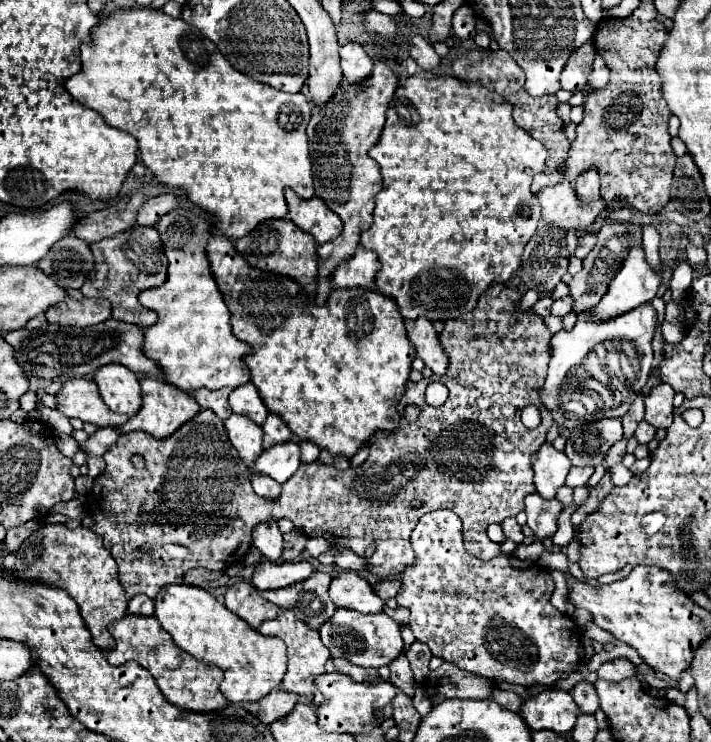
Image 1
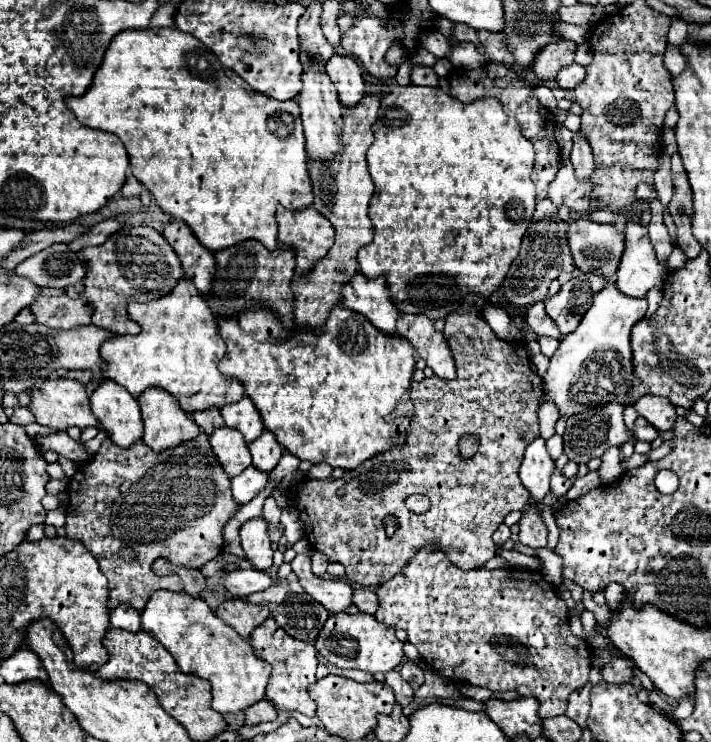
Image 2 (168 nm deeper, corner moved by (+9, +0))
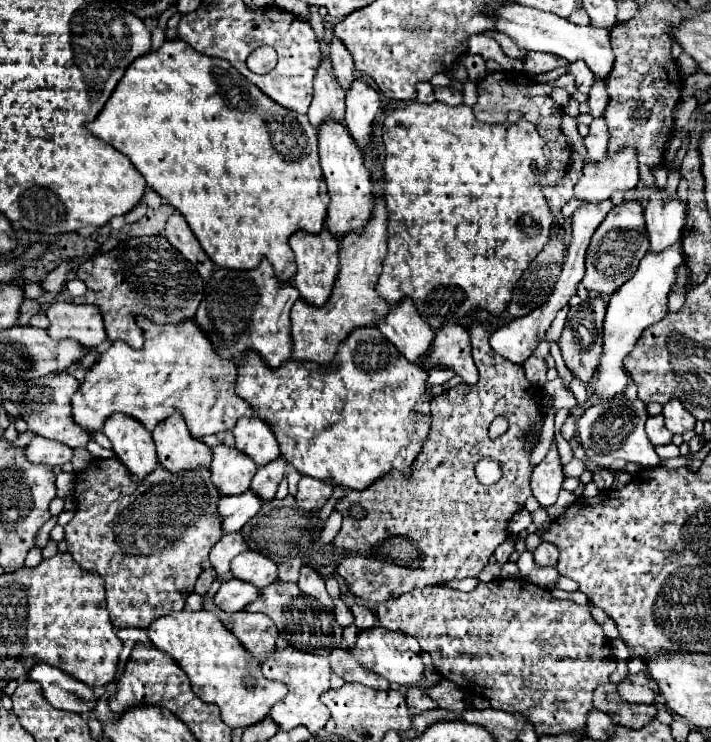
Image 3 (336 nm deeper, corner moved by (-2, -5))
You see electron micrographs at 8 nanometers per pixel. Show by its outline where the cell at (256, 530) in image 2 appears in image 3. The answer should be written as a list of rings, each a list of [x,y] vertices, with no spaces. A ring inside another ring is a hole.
[[[247,550],[231,560],[231,574],[237,580],[265,588],[277,580],[277,564],[259,552]]]

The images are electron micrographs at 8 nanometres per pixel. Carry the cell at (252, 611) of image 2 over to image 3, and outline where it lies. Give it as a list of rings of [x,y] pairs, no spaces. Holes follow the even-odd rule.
[[[235,612],[229,616],[227,628],[235,634],[241,646],[251,652],[253,658],[259,662],[263,662],[275,650],[275,640],[279,634],[269,616]]]

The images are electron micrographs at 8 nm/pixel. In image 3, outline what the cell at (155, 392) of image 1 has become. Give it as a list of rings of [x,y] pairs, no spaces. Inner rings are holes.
[[[179,414],[159,422],[153,430],[153,440],[157,446],[159,464],[167,472],[177,474],[183,470],[209,468],[211,464],[211,450],[187,432],[187,426]]]

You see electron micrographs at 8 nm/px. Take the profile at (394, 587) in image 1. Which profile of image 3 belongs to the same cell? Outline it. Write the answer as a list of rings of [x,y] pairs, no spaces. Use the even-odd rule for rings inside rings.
[[[355,604],[355,606],[351,608],[351,612],[353,612],[353,616],[355,616],[355,626],[357,626],[359,632],[369,630],[369,628],[373,628],[373,626],[377,624],[373,612],[367,610],[365,606],[357,606],[357,604]]]

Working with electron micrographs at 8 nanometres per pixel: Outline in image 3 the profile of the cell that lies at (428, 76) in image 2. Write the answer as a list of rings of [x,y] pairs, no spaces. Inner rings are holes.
[[[435,88],[435,98],[439,102],[445,102],[449,106],[459,106],[463,104],[463,96],[457,88]]]

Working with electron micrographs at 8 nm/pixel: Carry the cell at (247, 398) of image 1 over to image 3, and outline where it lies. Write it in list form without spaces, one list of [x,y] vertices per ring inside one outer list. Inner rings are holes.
[[[257,416],[241,418],[237,422],[237,426],[233,428],[233,436],[237,442],[235,448],[239,452],[247,454],[259,468],[267,466],[269,462],[273,462],[281,456],[275,434]]]

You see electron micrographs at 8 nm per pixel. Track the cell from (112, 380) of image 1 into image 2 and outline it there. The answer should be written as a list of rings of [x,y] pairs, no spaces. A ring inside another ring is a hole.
[[[102,379],[92,395],[90,395],[90,407],[92,413],[98,417],[100,427],[110,433],[110,439],[118,443],[120,447],[130,447],[138,439],[142,439],[142,417],[140,417],[140,407],[138,401],[120,385],[116,385],[112,379]]]

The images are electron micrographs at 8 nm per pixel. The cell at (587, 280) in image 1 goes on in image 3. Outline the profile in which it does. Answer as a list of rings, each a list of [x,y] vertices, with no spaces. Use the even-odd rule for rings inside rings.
[[[593,298],[589,302],[581,302],[577,308],[569,310],[569,316],[565,320],[565,328],[559,338],[561,354],[565,360],[565,366],[571,370],[575,378],[579,378],[585,386],[591,384],[597,366],[599,366],[599,356],[603,350],[603,318],[607,312],[607,298]]]

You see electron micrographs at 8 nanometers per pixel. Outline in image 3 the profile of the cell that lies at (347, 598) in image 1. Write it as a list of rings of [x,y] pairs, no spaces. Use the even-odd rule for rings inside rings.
[[[303,566],[303,568],[301,568],[297,586],[299,586],[299,590],[301,590],[303,594],[317,598],[319,602],[323,602],[323,606],[327,606],[329,610],[333,610],[333,600],[331,600],[331,596],[329,596],[327,590],[325,590],[325,582],[321,580],[321,576],[319,576],[311,566]]]

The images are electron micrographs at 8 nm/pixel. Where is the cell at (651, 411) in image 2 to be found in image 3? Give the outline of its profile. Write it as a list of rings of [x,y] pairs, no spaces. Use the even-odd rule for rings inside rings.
[[[671,398],[667,404],[663,404],[663,416],[665,426],[673,434],[685,434],[687,430],[695,428],[695,416],[689,410],[685,410],[677,398]]]

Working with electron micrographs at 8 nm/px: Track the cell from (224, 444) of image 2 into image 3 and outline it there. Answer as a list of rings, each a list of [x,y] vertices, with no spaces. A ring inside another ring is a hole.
[[[223,444],[213,448],[211,482],[219,496],[237,496],[247,492],[255,472],[255,462],[247,460],[247,456],[237,448],[223,448]]]

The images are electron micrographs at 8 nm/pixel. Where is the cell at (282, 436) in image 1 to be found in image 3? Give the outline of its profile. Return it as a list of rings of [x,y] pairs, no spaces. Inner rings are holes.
[[[283,458],[275,460],[275,464],[267,464],[267,468],[259,468],[255,478],[251,480],[251,492],[255,492],[255,496],[259,496],[265,502],[273,500],[283,474],[285,474]]]

